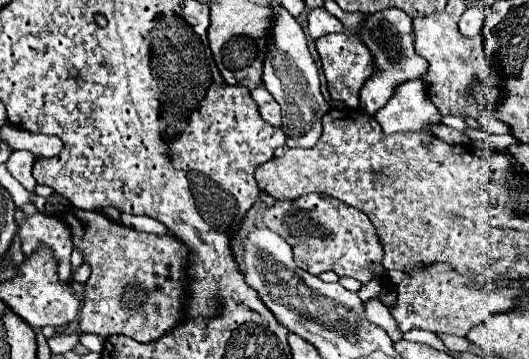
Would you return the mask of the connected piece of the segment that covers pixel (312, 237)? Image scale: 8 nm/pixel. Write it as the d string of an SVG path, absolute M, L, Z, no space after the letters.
M305 195L297 201L277 201L263 213L263 223L291 245L297 265L307 273L319 275L323 271L335 271L339 277L347 275L361 283L371 281L371 277L389 281L381 265L383 249L371 221L365 213L337 201L335 197Z

